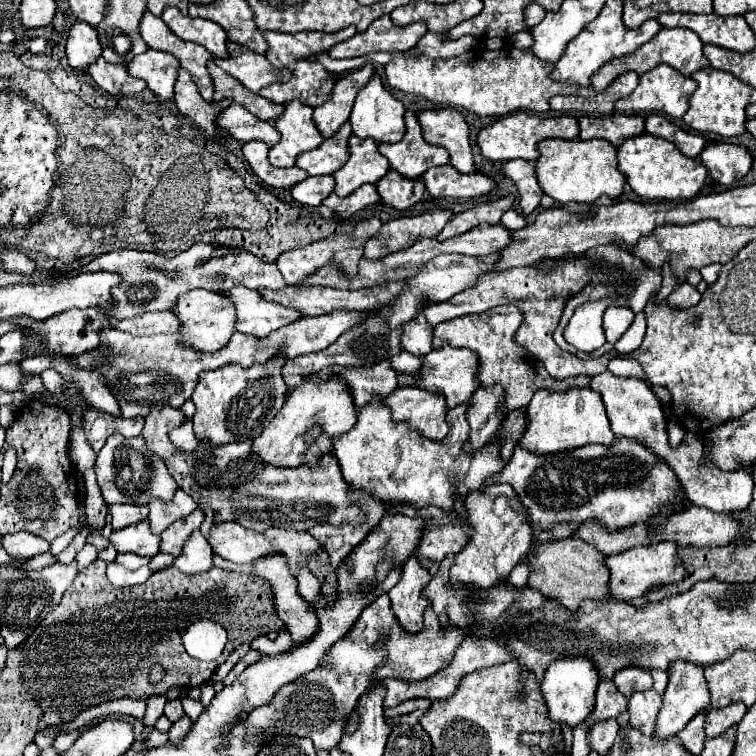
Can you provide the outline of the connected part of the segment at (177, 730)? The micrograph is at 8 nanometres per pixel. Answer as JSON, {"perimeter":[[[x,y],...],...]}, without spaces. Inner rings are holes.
{"perimeter":[[[184,714],[180,720],[176,720],[174,724],[172,724],[172,728],[168,730],[168,736],[170,736],[170,742],[174,742],[174,744],[178,744],[178,740],[182,740],[186,734],[188,734],[188,730],[190,730],[190,726],[192,726],[192,720]]]}

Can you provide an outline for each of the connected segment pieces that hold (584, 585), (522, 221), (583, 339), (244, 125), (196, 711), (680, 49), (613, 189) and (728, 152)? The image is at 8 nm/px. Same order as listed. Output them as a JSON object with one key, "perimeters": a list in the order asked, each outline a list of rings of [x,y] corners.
{"perimeters":[[[[578,538],[554,540],[538,546],[526,556],[530,566],[526,586],[542,592],[546,598],[558,600],[564,608],[576,610],[578,604],[586,598],[590,600],[606,600],[608,592],[608,570],[604,566],[604,554],[600,554],[592,544],[586,544]]],[[[512,208],[512,210],[508,210],[508,212],[502,216],[502,224],[504,224],[508,230],[520,230],[520,228],[524,228],[524,226],[528,224],[528,220],[526,220],[516,208]]],[[[624,298],[618,300],[594,300],[594,302],[586,302],[580,308],[576,308],[574,316],[570,318],[570,324],[564,330],[564,338],[566,342],[570,342],[572,346],[576,346],[578,350],[584,352],[594,352],[598,350],[604,342],[604,330],[602,330],[602,314],[606,310],[606,306],[616,304],[616,306],[626,306]]],[[[234,102],[218,114],[216,126],[220,136],[230,136],[238,142],[262,140],[268,146],[274,146],[280,140],[280,134],[272,122],[258,120],[254,114],[250,114],[246,108]]],[[[184,696],[182,702],[184,702],[184,712],[186,712],[192,720],[196,720],[196,718],[200,716],[200,712],[204,710],[204,704],[202,704],[200,700],[192,700],[192,698]]],[[[662,28],[650,42],[642,44],[636,52],[632,52],[632,54],[628,54],[628,56],[624,56],[624,58],[614,58],[612,62],[604,64],[604,66],[592,76],[590,86],[592,86],[594,92],[598,94],[598,92],[604,92],[606,86],[610,86],[622,72],[634,70],[634,72],[638,72],[638,74],[644,74],[644,72],[652,70],[654,66],[658,66],[658,64],[668,64],[668,66],[676,68],[678,72],[682,72],[684,76],[692,76],[694,72],[710,66],[708,60],[706,60],[706,56],[702,54],[702,46],[704,46],[704,44],[702,44],[702,40],[698,38],[698,34],[694,34],[694,32],[688,30],[688,28]]],[[[542,140],[538,142],[540,156],[536,160],[536,178],[544,194],[552,196],[556,202],[580,202],[592,204],[602,194],[616,198],[622,194],[626,184],[624,174],[618,170],[616,148],[608,140]]],[[[708,144],[702,154],[698,156],[698,162],[706,166],[710,180],[720,182],[722,186],[730,186],[736,180],[742,180],[746,172],[750,170],[752,158],[746,148],[736,144]]]]}

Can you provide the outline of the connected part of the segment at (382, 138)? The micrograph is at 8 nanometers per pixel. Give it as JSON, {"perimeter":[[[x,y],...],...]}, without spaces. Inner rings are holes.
{"perimeter":[[[374,74],[370,78],[370,82],[358,92],[358,98],[354,100],[354,108],[352,108],[352,114],[350,114],[350,120],[352,124],[352,134],[358,136],[358,138],[372,138],[376,140],[378,144],[380,142],[398,142],[402,140],[404,132],[406,132],[406,126],[404,126],[404,104],[394,98],[380,82],[380,76]]]}

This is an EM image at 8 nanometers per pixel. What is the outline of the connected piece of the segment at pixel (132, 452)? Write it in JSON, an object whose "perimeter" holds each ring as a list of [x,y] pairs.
{"perimeter":[[[110,436],[106,446],[98,452],[94,472],[106,504],[148,504],[150,498],[170,500],[178,488],[174,478],[168,474],[162,458],[146,448],[142,436]]]}

